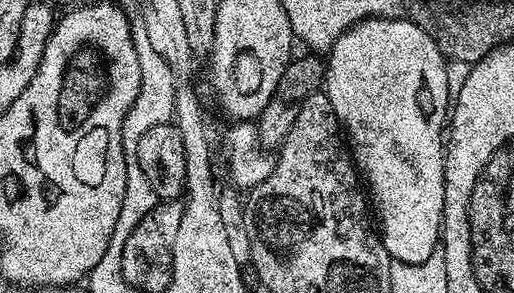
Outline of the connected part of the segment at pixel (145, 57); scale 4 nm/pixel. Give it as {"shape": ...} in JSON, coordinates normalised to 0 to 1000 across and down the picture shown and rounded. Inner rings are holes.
{"shape":[[[278,130],[267,137],[267,181],[270,184],[270,225],[274,229],[274,304],[263,334],[259,369],[247,375],[247,403],[239,403],[239,430],[235,433],[243,549],[251,560],[247,567],[247,648],[239,648],[239,706],[232,713],[232,747],[224,758],[224,799],[216,799],[216,826],[189,911],[191,932],[200,935],[226,939],[233,925],[233,894],[247,812],[255,812],[255,792],[270,771],[270,758],[278,758],[278,744],[286,744],[286,730],[294,730],[294,717],[305,706],[309,693],[302,648],[294,648],[294,621],[286,621],[286,608],[267,577],[267,502],[270,498],[270,471],[278,471],[278,457],[286,457],[286,444],[296,444],[302,430],[317,430],[335,413],[337,338],[348,297],[337,253],[337,232],[325,225],[325,212],[317,212],[313,188],[302,184],[302,171],[294,171],[294,157]]]}

